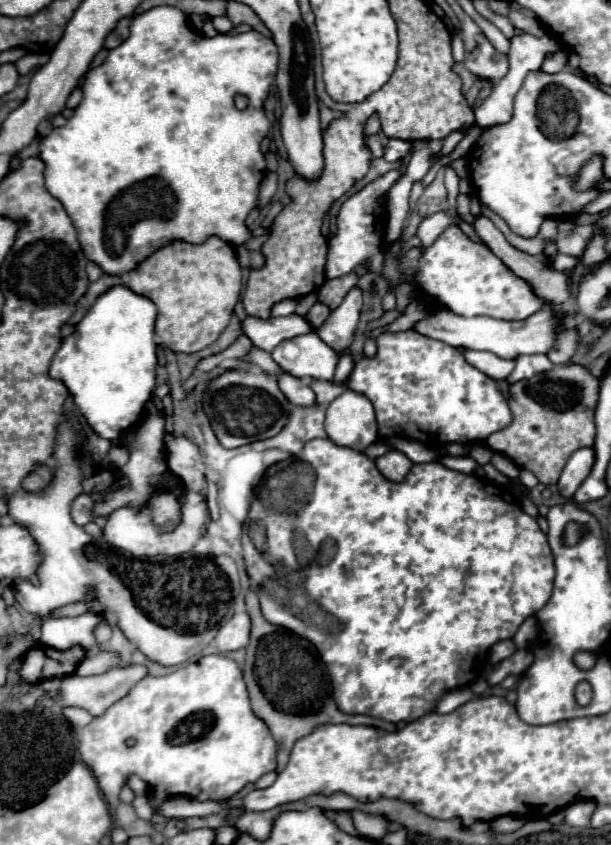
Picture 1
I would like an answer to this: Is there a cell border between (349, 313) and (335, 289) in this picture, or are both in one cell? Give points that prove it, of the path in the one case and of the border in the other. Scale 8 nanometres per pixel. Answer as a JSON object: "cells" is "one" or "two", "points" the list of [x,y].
{"cells":"two","points":[[332,311],[339,307],[339,304],[341,304],[341,302],[345,299],[347,292],[349,292],[351,288],[354,288],[357,285]]}

